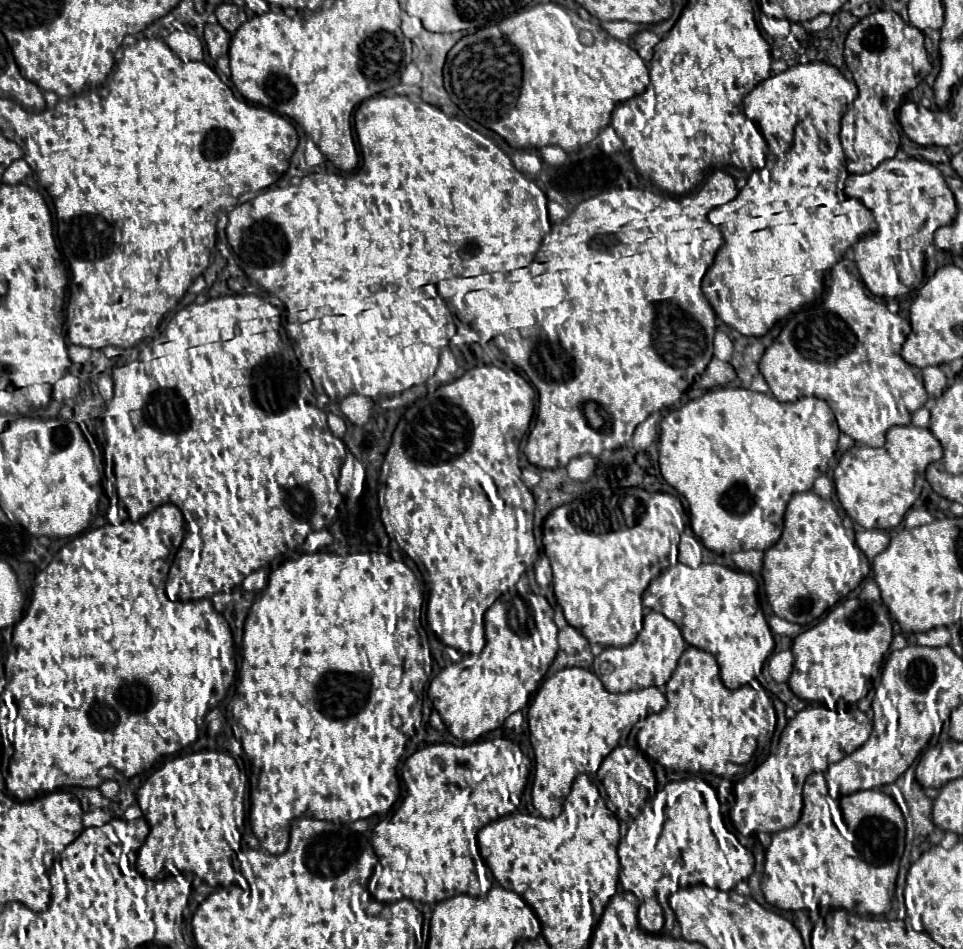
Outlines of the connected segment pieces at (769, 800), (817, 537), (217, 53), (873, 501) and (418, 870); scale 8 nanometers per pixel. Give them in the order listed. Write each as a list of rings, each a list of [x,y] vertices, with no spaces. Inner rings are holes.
[[[808,704],[793,720],[787,722],[775,753],[775,774],[747,774],[734,784],[735,803],[730,811],[731,822],[743,836],[755,832],[779,832],[791,828],[801,818],[803,782],[809,774],[825,772],[831,762],[855,752],[865,744],[873,724],[866,713],[855,706],[830,710],[822,705]]]
[[[815,492],[795,494],[787,504],[785,528],[783,528],[781,540],[765,552],[763,582],[765,582],[767,600],[773,612],[783,620],[797,622],[801,626],[807,622],[813,622],[863,582],[870,572],[870,565],[864,563],[866,560],[868,559],[855,542],[854,531],[843,525],[831,500],[825,500],[817,496]]]
[[[207,24],[205,26],[205,44],[207,44],[209,56],[213,60],[227,56],[229,42],[231,42],[231,34],[225,32],[225,28],[221,28],[219,24]]]
[[[913,424],[893,426],[887,432],[885,446],[853,446],[841,456],[833,476],[837,498],[849,518],[863,528],[895,528],[919,498],[925,482],[925,468],[941,456],[943,448],[929,428],[917,428]]]
[[[508,738],[477,740],[465,746],[427,744],[423,750],[417,750],[413,756],[409,756],[401,768],[407,796],[403,798],[403,804],[393,814],[393,818],[381,821],[373,830],[371,842],[378,863],[367,884],[372,897],[379,902],[397,902],[405,896],[409,900],[437,904],[457,894],[485,896],[492,887],[492,881],[488,878],[485,860],[479,854],[477,833],[485,824],[507,816],[517,808],[531,772],[530,759],[517,743]],[[435,756],[441,756],[443,762],[437,764]]]

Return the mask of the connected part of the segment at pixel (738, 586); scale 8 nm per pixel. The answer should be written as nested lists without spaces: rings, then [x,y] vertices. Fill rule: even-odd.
[[[677,564],[663,570],[659,578],[651,582],[651,586],[643,594],[643,605],[673,620],[681,628],[681,634],[687,644],[713,654],[721,668],[721,680],[729,690],[745,686],[756,679],[762,672],[767,656],[773,652],[775,642],[773,642],[769,624],[763,616],[763,610],[759,608],[757,582],[753,580],[751,574],[731,570],[719,564],[701,564],[699,568]]]

